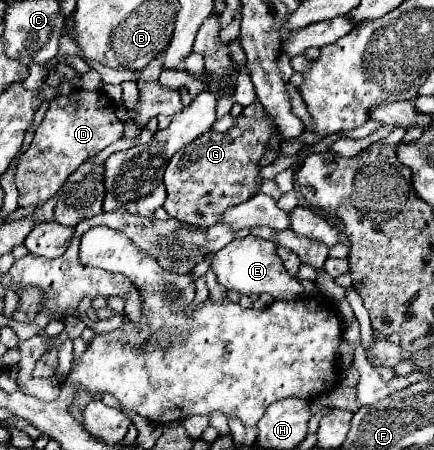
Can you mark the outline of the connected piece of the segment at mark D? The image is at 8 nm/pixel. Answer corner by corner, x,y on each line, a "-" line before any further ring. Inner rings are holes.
78,89
70,95
60,95
50,101
34,139
16,165
18,205
42,205
64,185
68,175
76,171
86,159
98,155
102,149
118,141
124,133
124,123
116,117
116,105
104,91

